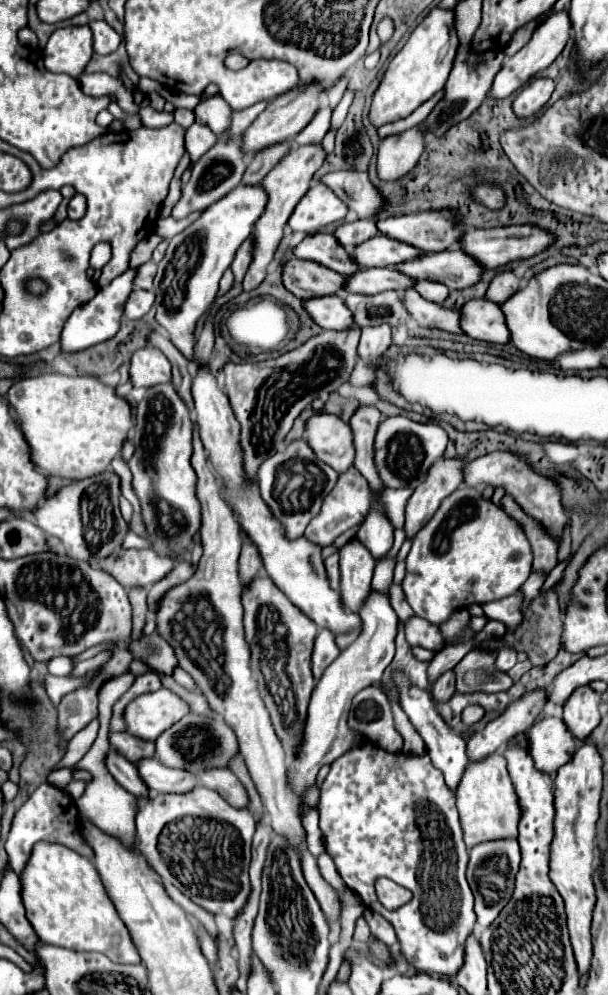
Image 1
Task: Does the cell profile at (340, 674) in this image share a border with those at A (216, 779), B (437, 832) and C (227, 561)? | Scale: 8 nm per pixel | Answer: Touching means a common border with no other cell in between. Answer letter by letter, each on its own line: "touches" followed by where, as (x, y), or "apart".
A: apart
B: touches (346, 752)
C: touches (290, 782)

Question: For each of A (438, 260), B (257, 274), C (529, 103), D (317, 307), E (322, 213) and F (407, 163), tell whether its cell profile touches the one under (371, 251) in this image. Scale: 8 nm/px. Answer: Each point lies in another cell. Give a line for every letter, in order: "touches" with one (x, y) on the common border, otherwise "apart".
A: touches (406, 260)
B: apart
C: apart
D: apart
E: apart
F: apart

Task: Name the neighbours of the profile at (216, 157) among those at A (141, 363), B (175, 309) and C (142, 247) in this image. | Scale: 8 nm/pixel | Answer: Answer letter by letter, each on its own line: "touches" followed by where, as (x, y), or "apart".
A: apart
B: touches (222, 196)
C: apart

